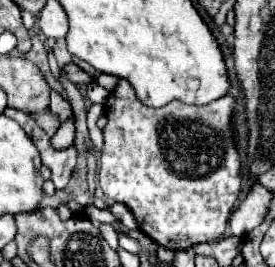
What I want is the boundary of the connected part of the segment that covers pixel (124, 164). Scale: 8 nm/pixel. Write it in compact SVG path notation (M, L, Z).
M120 80L104 102L108 124L102 130L104 146L98 170L100 188L110 200L128 206L140 232L150 236L156 244L168 250L186 250L194 244L214 242L224 236L230 214L240 196L244 176L240 152L236 140L232 140L234 104L234 96L224 96L204 106L188 106L176 100L162 108L148 108L140 104L126 80Z

